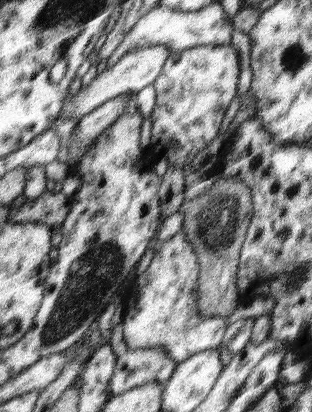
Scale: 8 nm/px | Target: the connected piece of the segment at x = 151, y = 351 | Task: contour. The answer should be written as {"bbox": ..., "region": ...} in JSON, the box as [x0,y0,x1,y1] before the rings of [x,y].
{"bbox":[109,323,178,396],"region":[[[121,323],[112,328],[109,348],[117,359],[110,382],[113,396],[148,382],[157,381],[164,384],[178,365],[175,360],[166,355],[162,346],[128,348],[124,343]]]}

